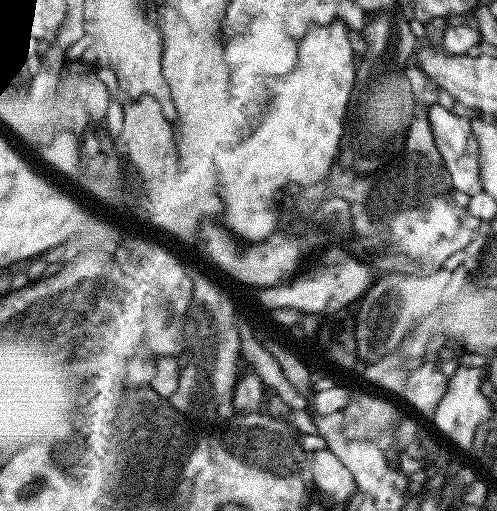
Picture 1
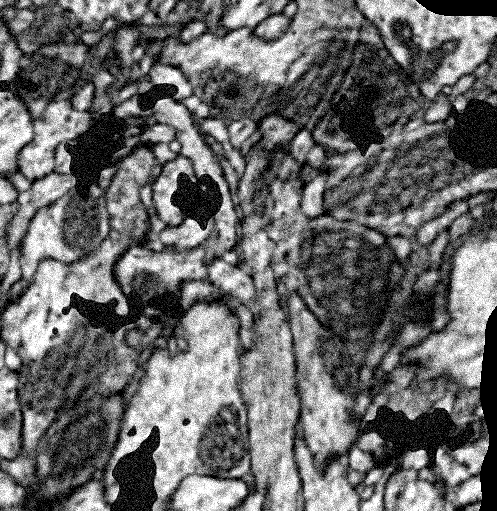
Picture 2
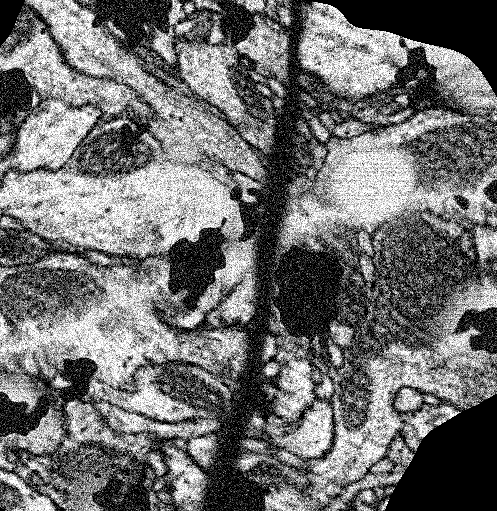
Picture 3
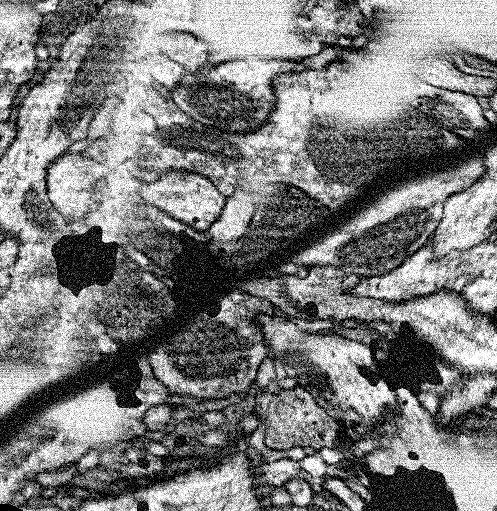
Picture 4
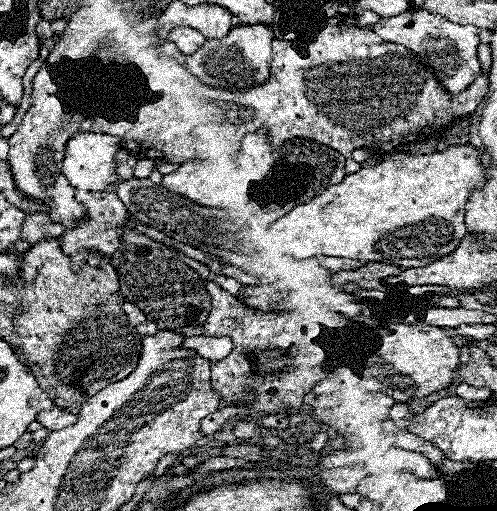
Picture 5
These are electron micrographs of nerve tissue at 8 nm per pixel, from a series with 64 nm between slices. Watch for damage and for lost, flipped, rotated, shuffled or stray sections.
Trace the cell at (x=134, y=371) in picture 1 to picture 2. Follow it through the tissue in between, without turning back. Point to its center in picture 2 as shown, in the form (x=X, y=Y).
(x=316, y=156)

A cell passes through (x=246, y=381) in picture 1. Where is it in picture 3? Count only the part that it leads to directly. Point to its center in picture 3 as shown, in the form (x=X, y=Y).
(x=341, y=333)

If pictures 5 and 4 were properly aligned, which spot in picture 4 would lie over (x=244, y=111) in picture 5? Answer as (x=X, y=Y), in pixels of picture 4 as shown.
(x=233, y=149)

